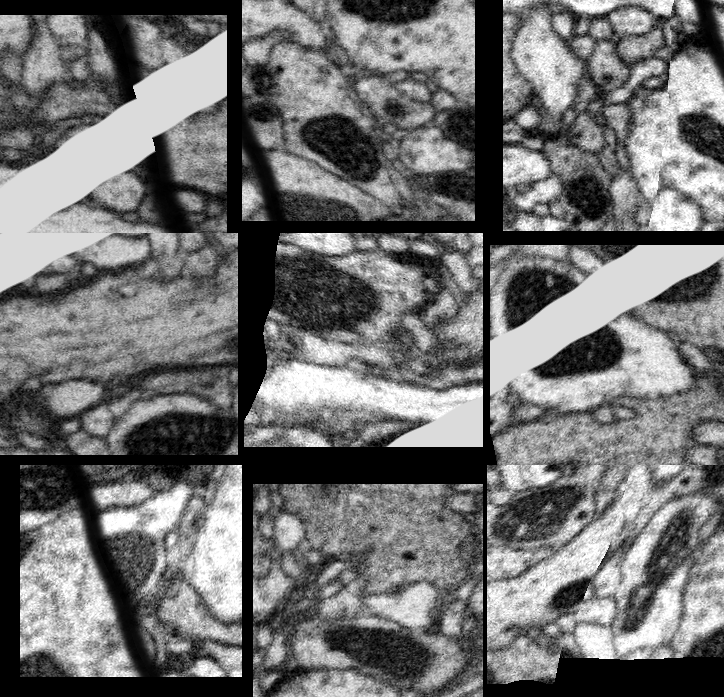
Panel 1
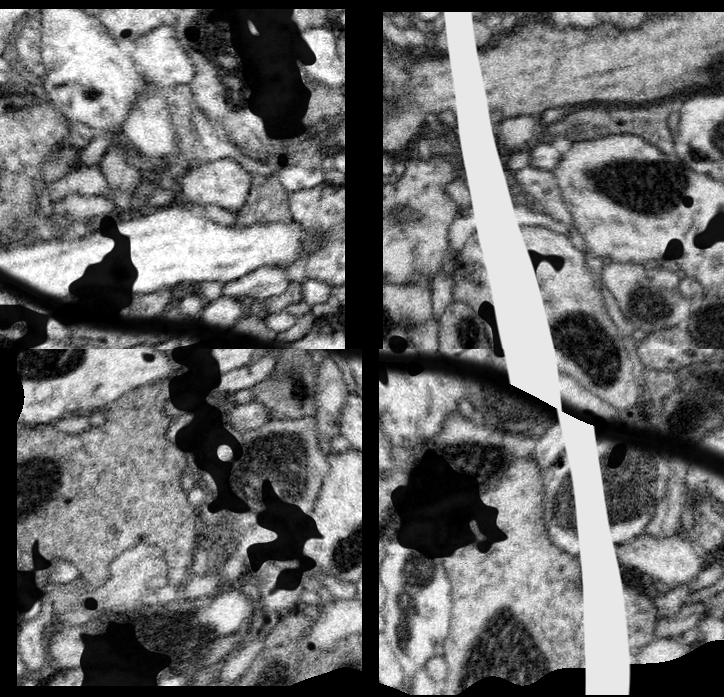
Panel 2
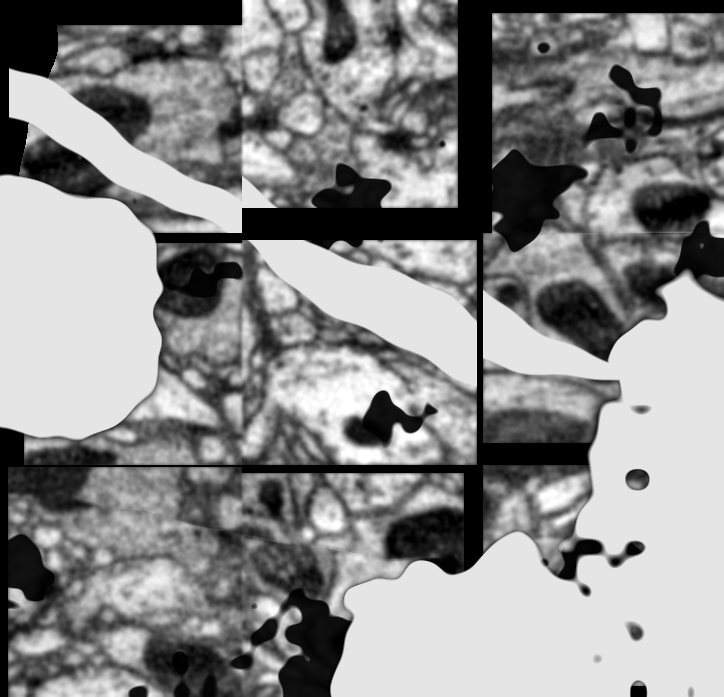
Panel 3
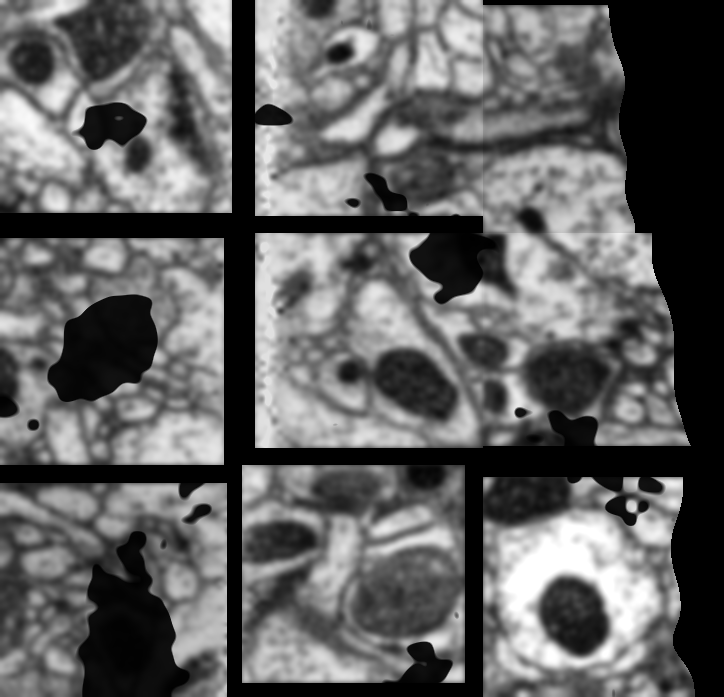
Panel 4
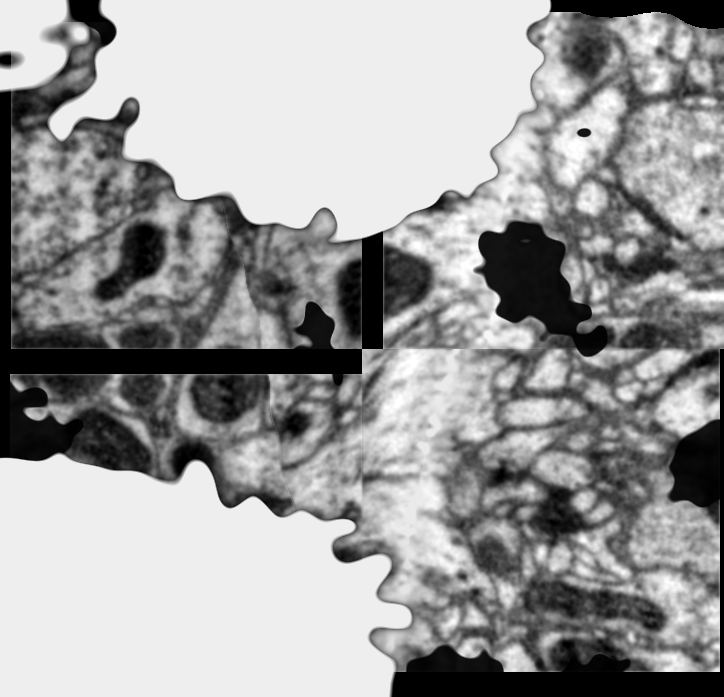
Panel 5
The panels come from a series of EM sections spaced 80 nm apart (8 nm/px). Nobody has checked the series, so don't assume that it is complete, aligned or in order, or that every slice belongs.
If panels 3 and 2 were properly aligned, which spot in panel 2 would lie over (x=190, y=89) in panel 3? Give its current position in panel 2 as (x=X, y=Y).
(x=29, y=128)

